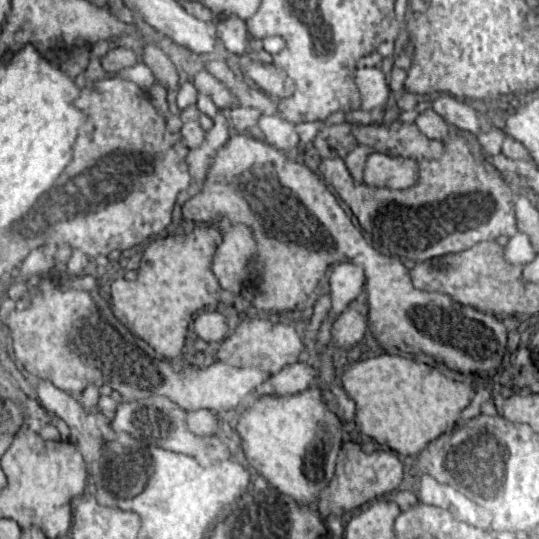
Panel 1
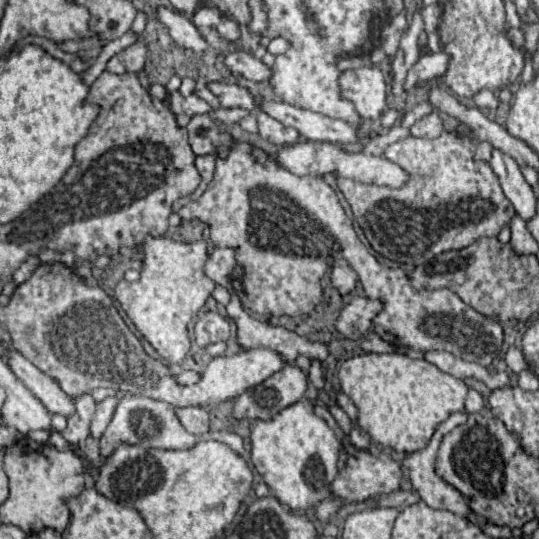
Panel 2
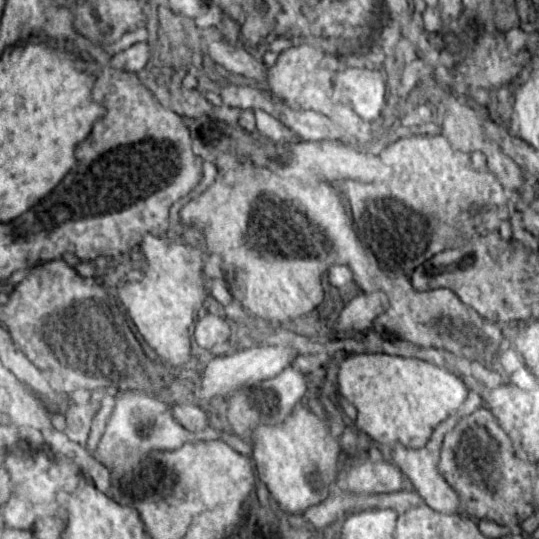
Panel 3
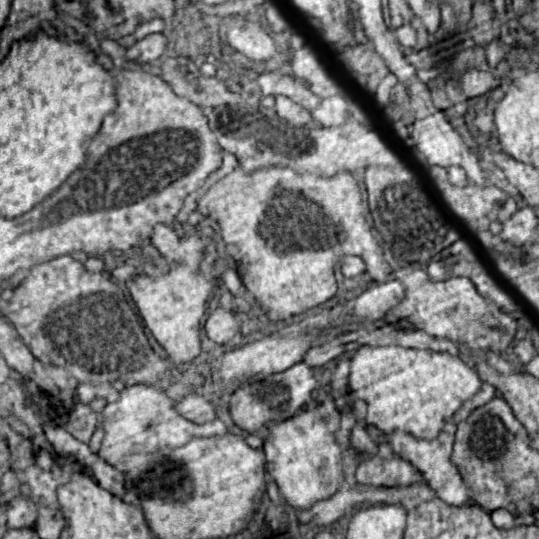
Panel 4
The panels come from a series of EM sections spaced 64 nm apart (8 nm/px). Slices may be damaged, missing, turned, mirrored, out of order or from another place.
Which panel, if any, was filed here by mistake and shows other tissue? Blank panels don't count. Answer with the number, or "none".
none

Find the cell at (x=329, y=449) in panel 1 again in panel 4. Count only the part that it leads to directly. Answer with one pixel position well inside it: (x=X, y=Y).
(x=306, y=463)

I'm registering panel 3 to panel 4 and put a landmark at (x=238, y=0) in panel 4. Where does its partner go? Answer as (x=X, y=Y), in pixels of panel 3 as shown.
(x=216, y=14)

